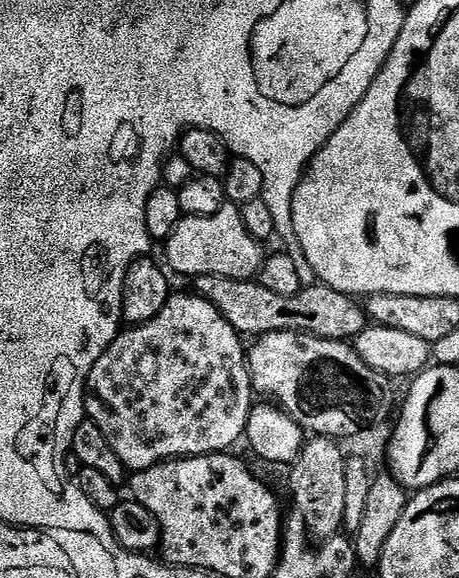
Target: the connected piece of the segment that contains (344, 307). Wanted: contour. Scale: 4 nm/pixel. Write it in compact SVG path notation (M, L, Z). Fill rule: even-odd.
M197 276L194 284L196 284L195 291L205 296L222 314L222 318L226 318L226 322L230 322L230 326L234 326L234 330L245 337L259 338L268 332L307 332L309 336L348 342L366 326L366 312L357 297L347 296L345 292L339 292L319 282L309 283L301 288L298 294L274 294L255 279L231 280L225 276Z

